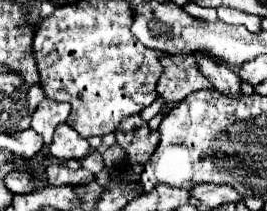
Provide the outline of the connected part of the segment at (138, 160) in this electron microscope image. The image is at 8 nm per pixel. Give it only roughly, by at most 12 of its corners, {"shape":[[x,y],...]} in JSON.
{"shape":[[129,115],[115,137],[129,165],[145,165],[161,133]]}

